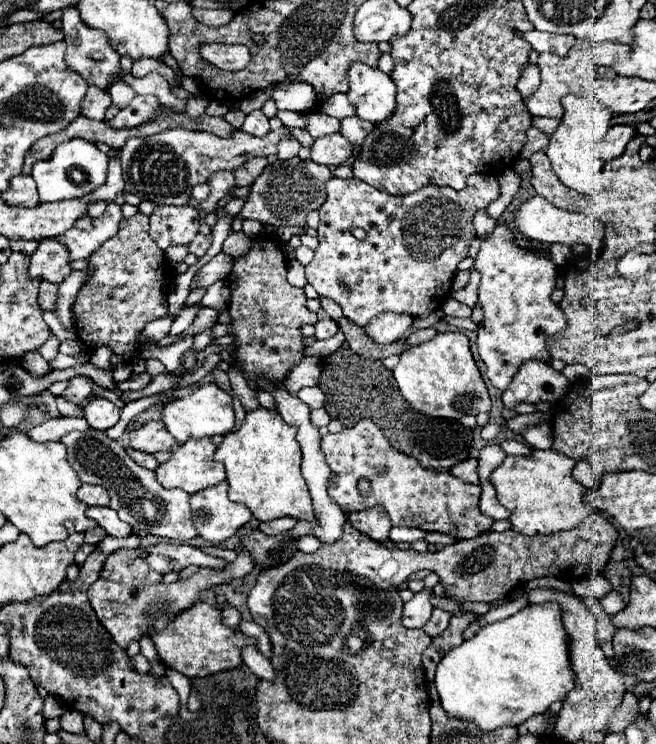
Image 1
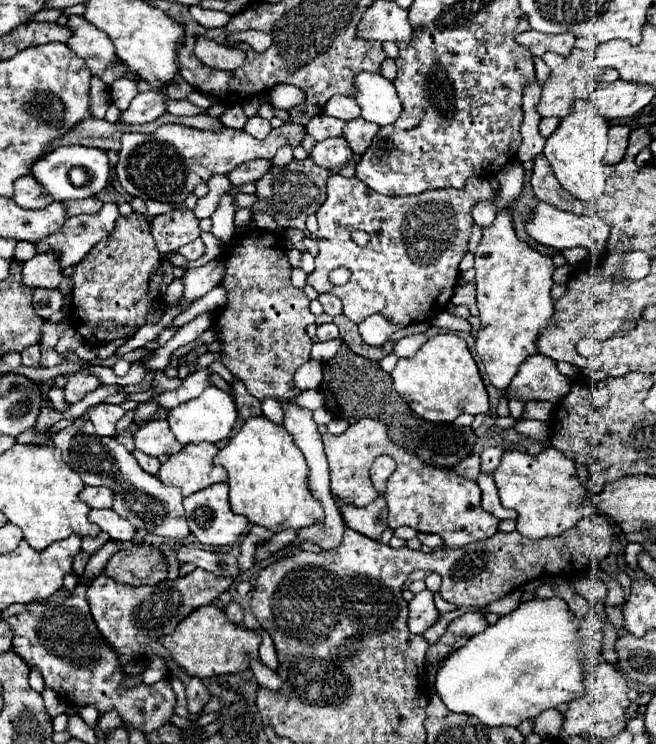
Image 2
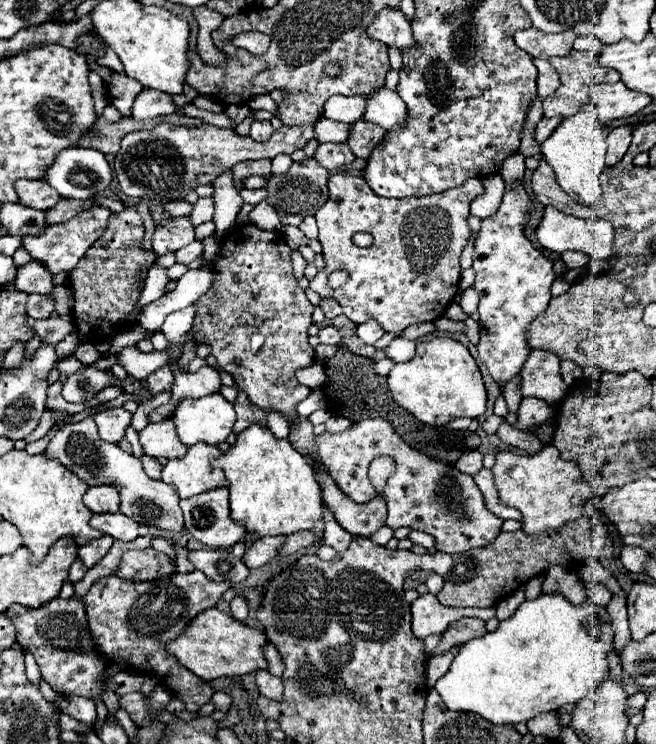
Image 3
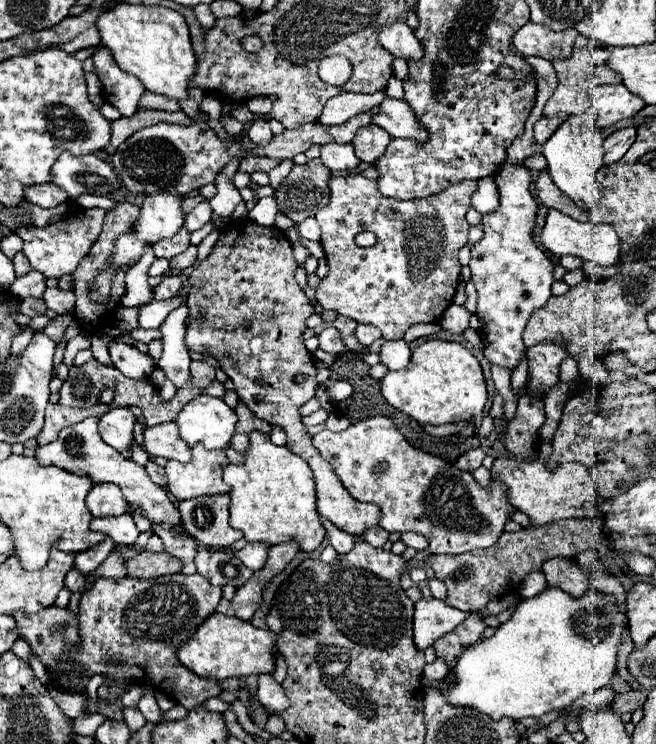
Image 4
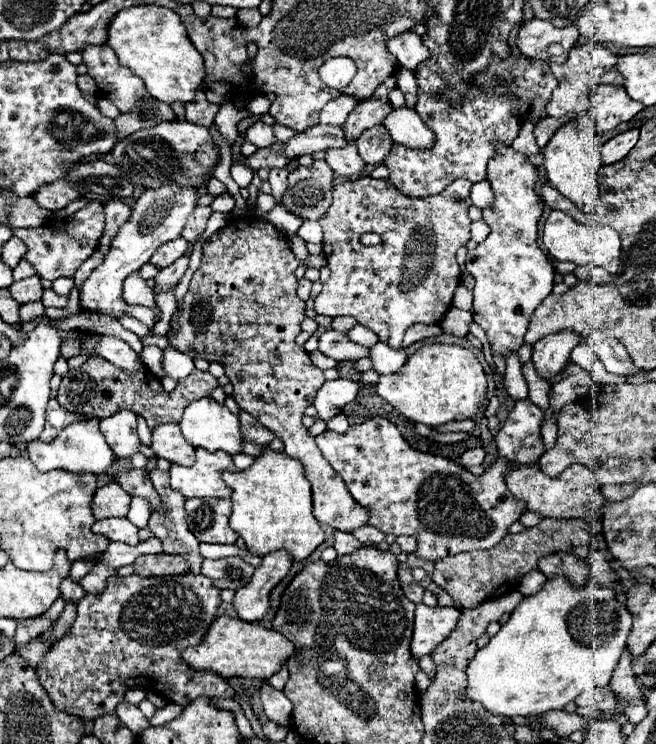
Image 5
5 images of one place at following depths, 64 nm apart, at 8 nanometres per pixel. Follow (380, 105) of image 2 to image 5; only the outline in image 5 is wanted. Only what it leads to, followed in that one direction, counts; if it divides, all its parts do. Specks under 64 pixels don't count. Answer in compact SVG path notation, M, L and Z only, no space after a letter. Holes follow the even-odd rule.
M392 108L382 124L388 128L394 142L410 148L430 148L434 144L434 132L420 120L414 108Z

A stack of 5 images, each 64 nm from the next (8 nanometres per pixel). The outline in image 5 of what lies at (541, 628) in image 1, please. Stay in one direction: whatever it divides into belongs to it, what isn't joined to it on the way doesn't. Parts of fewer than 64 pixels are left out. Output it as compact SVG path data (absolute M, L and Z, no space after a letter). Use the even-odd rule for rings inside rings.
M554 576L552 580L548 580L544 584L544 588L532 596L526 596L510 614L510 620L500 628L500 632L496 636L492 636L492 640L480 648L474 656L474 660L468 662L466 666L466 678L468 678L468 686L466 690L462 692L464 698L472 700L472 702L480 702L484 704L484 708L488 712L492 712L494 716L508 716L508 718L514 718L514 716L540 716L540 712L550 712L550 710L556 710L556 708L564 708L568 702L572 702L576 696L580 696L584 690L588 688L602 688L602 686L608 686L610 684L610 678L612 678L612 672L620 660L620 654L624 652L626 648L626 638L628 638L628 632L632 628L632 616L626 608L626 604L622 600L616 598L616 592L610 592L606 588L602 588L594 578L590 578L590 582L582 588L582 590L576 590L572 588L564 578L560 576Z

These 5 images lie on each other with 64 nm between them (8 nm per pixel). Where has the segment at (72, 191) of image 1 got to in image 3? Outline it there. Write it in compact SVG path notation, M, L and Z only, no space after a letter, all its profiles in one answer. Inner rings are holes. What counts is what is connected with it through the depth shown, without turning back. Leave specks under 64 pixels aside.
M64 148L56 154L54 162L46 168L42 180L46 180L62 198L88 200L88 198L92 198L98 192L108 188L108 184L112 180L112 170L110 170L106 156L96 152L94 148ZM74 174L82 174L78 182L74 180Z

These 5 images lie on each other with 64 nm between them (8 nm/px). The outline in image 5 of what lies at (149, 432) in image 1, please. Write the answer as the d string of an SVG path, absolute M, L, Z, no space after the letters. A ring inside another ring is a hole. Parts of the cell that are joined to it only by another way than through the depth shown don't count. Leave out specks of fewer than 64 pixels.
M160 424L152 430L150 450L158 458L166 458L170 462L192 466L194 464L194 446L188 444L180 432L178 424Z

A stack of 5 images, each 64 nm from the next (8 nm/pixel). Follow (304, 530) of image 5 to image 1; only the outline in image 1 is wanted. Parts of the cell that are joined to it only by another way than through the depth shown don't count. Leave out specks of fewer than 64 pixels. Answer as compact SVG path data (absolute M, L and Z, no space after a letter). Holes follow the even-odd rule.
M258 406L256 410L246 412L242 426L224 434L224 440L216 448L214 456L226 466L230 500L246 504L260 522L270 522L282 516L314 520L308 484L300 474L302 454L296 440L296 426L284 424L276 410Z

